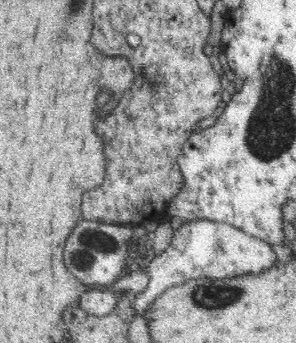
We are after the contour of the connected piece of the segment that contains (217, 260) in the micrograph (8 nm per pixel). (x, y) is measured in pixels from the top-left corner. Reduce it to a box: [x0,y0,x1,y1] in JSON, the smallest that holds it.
[135,219,277,315]

